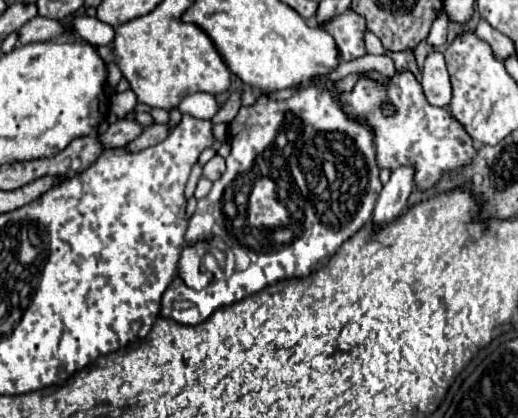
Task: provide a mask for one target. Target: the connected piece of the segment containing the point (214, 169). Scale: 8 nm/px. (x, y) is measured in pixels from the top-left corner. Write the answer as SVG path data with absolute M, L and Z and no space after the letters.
M215 155L211 161L207 161L207 165L203 167L203 177L207 177L209 181L217 181L225 171L225 159L221 155Z

